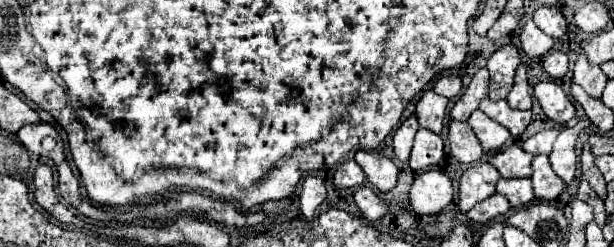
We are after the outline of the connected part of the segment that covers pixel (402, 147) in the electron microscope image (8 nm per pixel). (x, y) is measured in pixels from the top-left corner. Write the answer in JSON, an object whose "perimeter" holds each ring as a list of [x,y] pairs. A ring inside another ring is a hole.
{"perimeter":[[[411,115],[409,119],[405,119],[399,129],[395,131],[393,135],[393,151],[397,155],[399,161],[407,163],[409,161],[409,155],[411,155],[411,147],[413,147],[413,139],[415,139],[415,133],[419,129],[419,123],[415,119],[415,115]]]}

